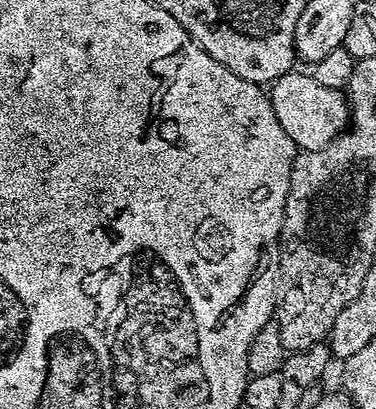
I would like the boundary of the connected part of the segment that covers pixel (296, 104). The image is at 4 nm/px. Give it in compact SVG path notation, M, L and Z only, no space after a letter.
M290 72L279 76L268 87L267 93L275 108L280 129L291 136L298 151L318 150L329 146L338 138L351 121L349 99L342 91L335 88L323 88L315 81L312 73L297 74Z

